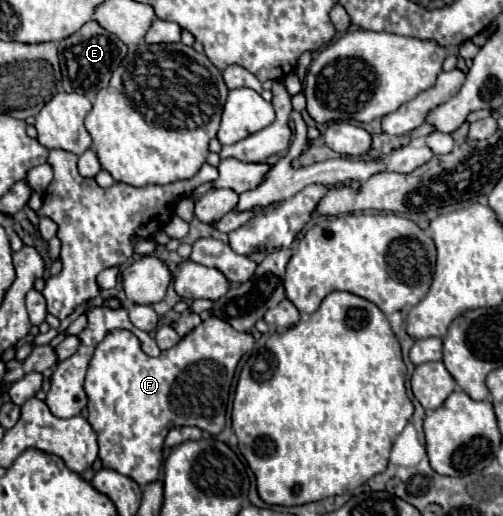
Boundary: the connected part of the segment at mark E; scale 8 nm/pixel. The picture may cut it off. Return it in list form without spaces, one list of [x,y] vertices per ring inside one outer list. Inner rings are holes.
[[[97,21],[85,23],[77,33],[61,39],[57,47],[63,73],[63,89],[67,93],[81,93],[91,101],[95,99],[101,87],[107,87],[111,73],[119,67],[119,63],[127,55],[127,47],[117,39],[117,35],[105,31]]]

